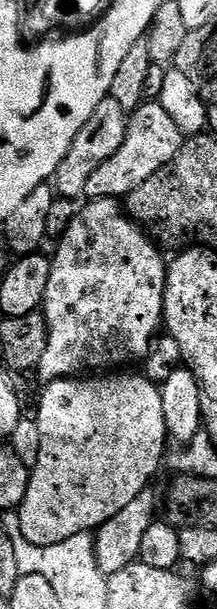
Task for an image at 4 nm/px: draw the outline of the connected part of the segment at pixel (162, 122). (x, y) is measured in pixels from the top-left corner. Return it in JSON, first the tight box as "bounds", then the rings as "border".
{"bounds":[83,100,186,200],"border":[[[145,100],[128,114],[128,127],[126,128],[126,140],[122,140],[122,148],[101,164],[96,171],[86,180],[83,197],[91,200],[93,198],[115,198],[117,200],[127,199],[138,184],[146,184],[154,172],[158,172],[174,156],[178,156],[180,145],[186,141],[186,136],[174,124],[174,116],[166,112],[159,100]]]}

